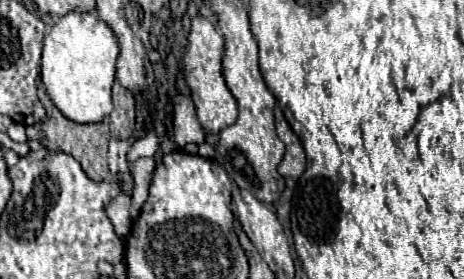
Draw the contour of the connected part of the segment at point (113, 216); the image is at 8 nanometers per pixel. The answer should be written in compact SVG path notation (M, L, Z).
M120 193L106 205L106 215L112 221L116 235L120 237L126 237L130 233L130 225L132 225L130 203L132 203L132 197L128 193Z

